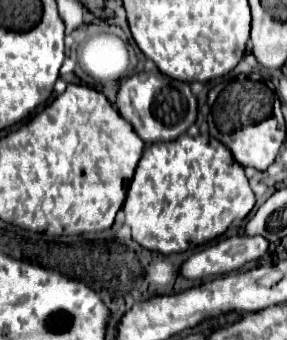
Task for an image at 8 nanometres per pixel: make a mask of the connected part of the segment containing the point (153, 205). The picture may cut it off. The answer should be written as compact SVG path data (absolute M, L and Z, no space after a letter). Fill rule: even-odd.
M210 134L198 136L180 136L168 144L150 144L136 168L134 180L128 186L124 212L126 224L132 228L132 238L146 250L172 254L186 252L188 248L206 244L218 236L222 236L234 220L244 220L254 208L254 192L250 190L248 178L244 176L244 168L232 160L232 152L224 148Z

